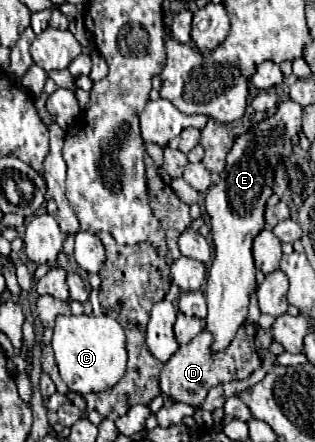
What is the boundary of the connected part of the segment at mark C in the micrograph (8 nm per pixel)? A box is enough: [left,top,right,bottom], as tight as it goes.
[53,315,127,393]

